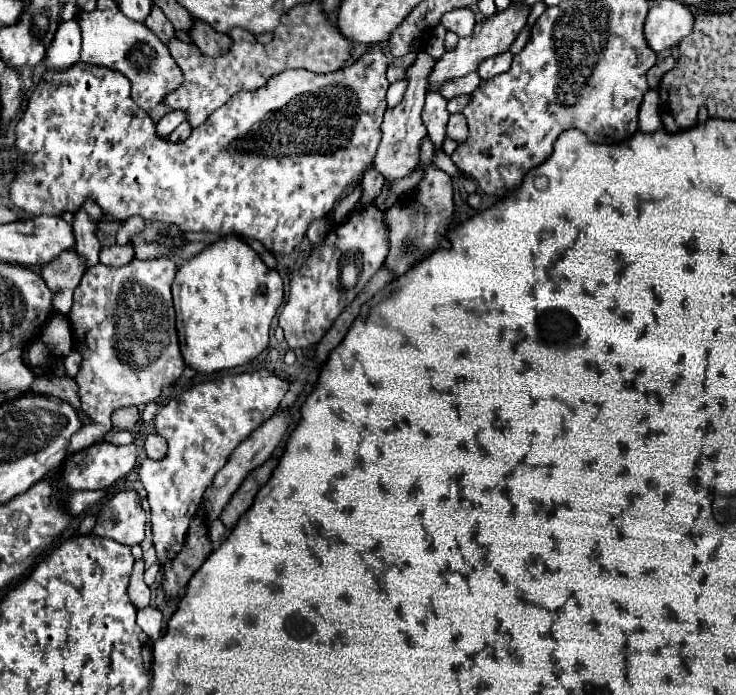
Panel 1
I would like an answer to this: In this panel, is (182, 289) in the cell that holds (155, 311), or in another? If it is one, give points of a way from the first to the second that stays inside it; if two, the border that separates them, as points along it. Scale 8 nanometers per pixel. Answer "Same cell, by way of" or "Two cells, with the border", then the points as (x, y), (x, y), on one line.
Two cells, with the border (179, 264), (172, 285), (172, 303), (174, 304), (174, 311), (176, 312), (176, 333), (178, 336), (181, 356), (183, 357), (186, 366)

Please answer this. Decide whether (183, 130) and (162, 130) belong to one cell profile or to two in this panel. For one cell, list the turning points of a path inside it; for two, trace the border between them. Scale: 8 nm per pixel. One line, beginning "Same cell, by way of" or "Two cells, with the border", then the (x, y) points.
Two cells, with the border (167, 138), (179, 124), (186, 121)

